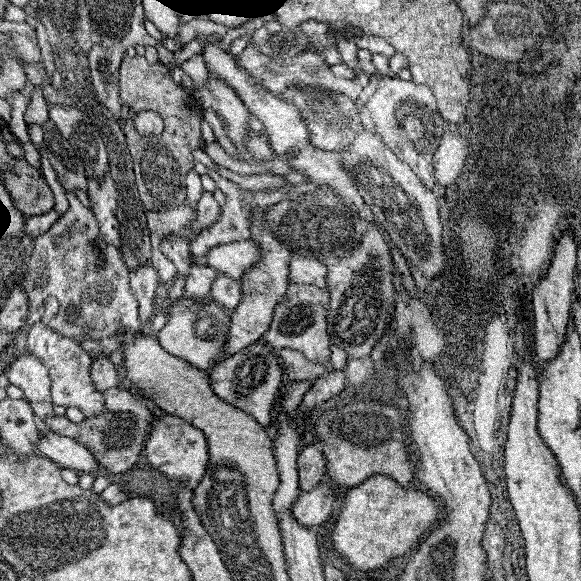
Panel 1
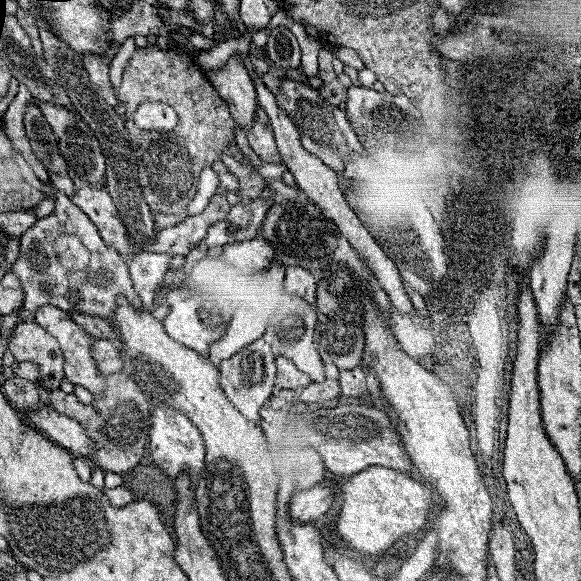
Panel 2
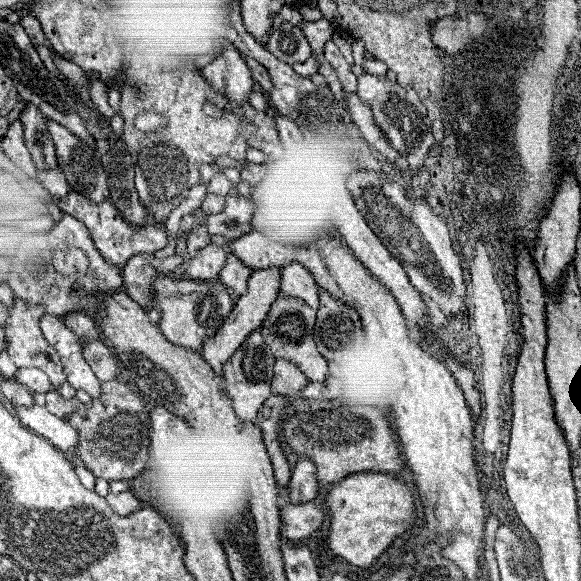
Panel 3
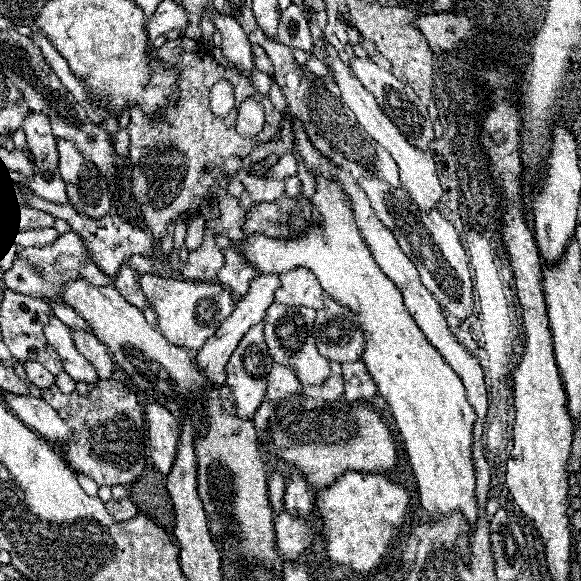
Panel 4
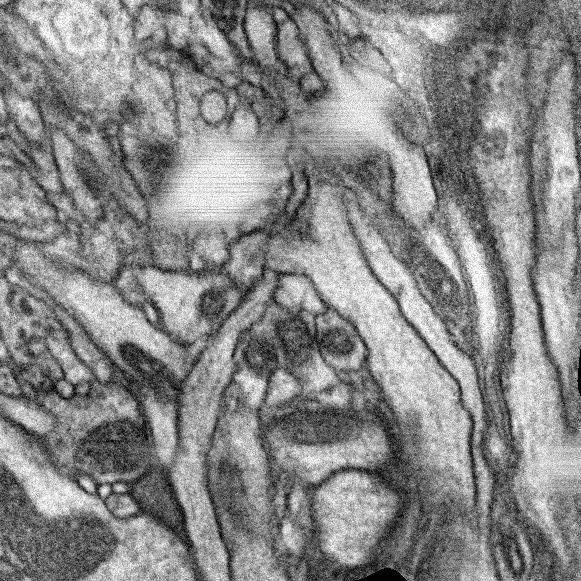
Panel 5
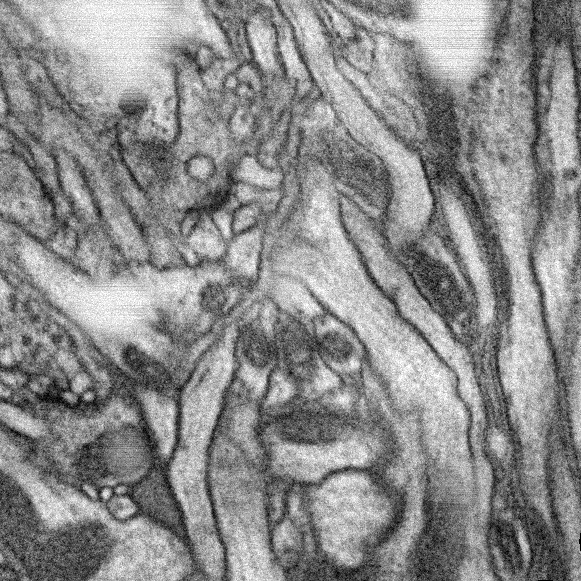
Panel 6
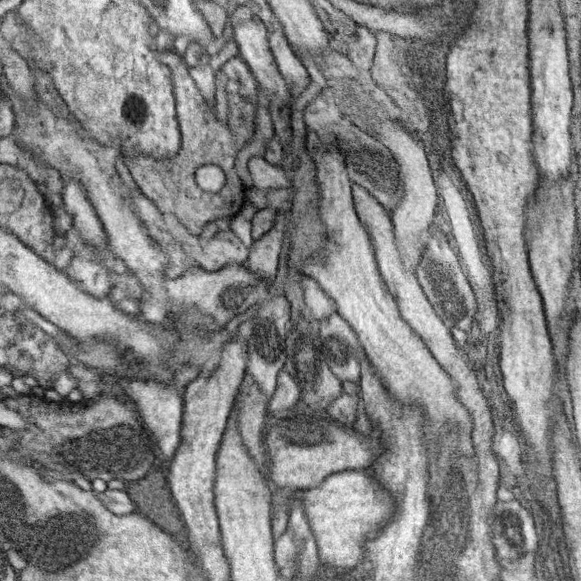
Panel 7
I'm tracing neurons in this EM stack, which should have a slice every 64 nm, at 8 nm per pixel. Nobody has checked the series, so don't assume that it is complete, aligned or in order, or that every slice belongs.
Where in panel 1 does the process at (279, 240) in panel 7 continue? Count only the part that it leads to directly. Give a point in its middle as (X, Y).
(226, 291)

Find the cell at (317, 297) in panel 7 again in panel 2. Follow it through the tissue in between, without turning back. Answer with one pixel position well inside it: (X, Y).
(299, 283)

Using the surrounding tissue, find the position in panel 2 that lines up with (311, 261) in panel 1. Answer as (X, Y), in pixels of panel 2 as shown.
(301, 266)

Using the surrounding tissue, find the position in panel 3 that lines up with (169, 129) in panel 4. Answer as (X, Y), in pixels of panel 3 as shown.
(162, 129)

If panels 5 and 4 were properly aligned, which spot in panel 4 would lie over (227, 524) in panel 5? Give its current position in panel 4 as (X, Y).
(217, 527)

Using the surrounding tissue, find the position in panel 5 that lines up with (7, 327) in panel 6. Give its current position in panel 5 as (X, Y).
(3, 320)

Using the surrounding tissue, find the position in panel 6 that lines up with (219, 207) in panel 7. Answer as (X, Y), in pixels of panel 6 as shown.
(204, 195)

